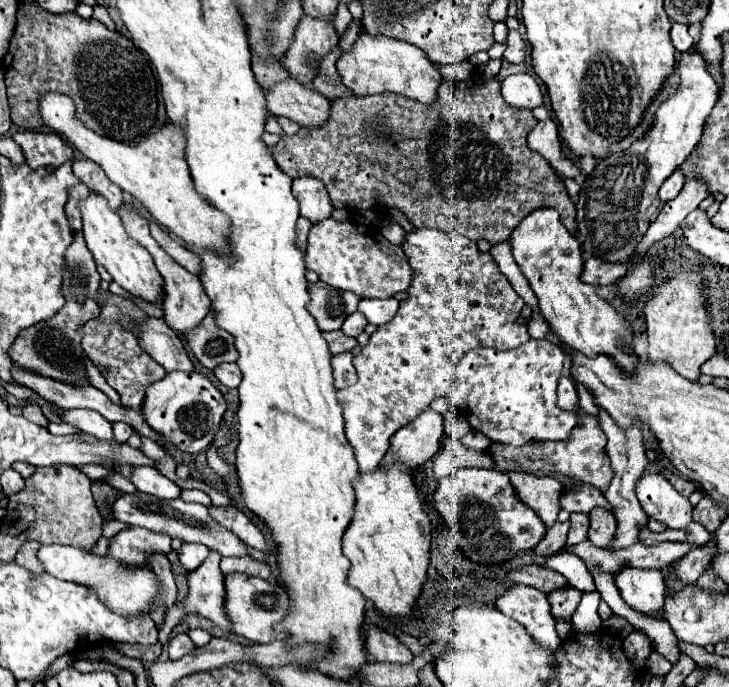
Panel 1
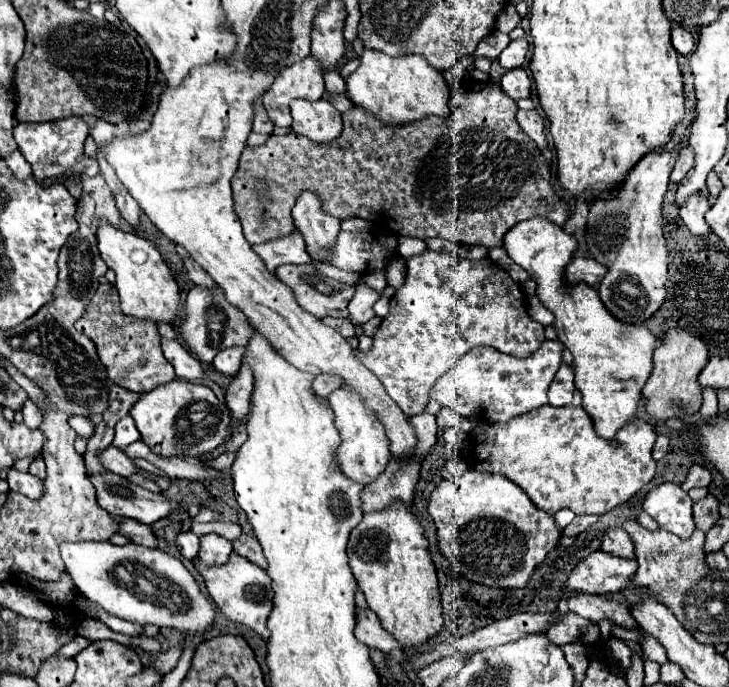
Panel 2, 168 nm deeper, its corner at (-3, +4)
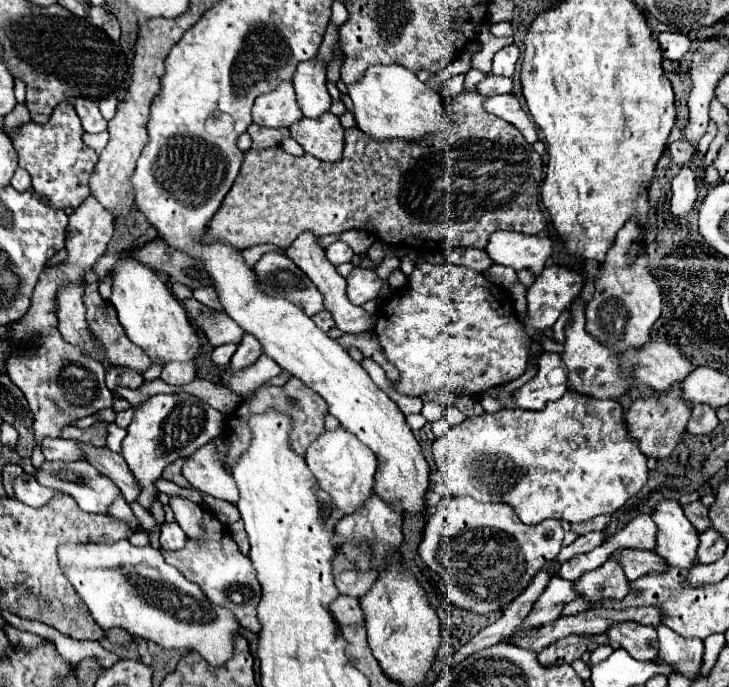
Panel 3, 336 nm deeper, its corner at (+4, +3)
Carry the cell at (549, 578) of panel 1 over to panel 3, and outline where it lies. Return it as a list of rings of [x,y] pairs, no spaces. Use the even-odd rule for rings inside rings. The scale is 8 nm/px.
[[[617,622],[607,630],[607,634],[613,642],[619,642],[635,660],[655,660],[655,656],[659,654],[657,630],[653,626],[643,626],[637,622]]]

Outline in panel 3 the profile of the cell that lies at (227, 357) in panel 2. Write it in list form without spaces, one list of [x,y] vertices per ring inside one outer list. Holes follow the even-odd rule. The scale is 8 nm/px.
[[[223,344],[223,346],[217,346],[211,354],[211,360],[215,366],[229,366],[229,360],[231,356],[235,354],[237,346],[235,344]]]

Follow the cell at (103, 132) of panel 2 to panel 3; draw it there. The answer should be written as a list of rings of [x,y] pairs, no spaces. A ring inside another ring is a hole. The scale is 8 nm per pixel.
[[[77,98],[73,102],[81,122],[83,122],[83,130],[85,132],[103,132],[107,128],[107,120],[101,116],[97,102],[87,100],[87,98]]]

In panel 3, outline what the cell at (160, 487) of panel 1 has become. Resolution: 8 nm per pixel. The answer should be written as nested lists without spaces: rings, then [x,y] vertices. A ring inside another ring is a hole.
[[[43,438],[41,440],[41,452],[45,460],[61,460],[61,462],[73,462],[83,460],[77,442],[75,440],[63,440],[63,438]]]

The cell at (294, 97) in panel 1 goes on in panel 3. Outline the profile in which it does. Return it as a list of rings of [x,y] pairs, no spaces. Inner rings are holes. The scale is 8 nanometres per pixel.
[[[331,112],[325,114],[325,118],[319,118],[317,122],[311,122],[309,118],[301,118],[291,128],[293,140],[297,140],[303,150],[323,162],[339,162],[343,156],[343,126],[337,116]]]

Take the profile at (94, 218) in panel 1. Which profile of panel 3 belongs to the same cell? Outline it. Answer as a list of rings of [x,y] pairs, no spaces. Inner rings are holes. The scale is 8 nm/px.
[[[137,260],[117,264],[113,272],[111,304],[117,310],[125,334],[133,344],[145,350],[145,354],[151,358],[151,364],[165,366],[173,360],[191,362],[197,356],[201,342],[193,324],[187,318],[185,308],[159,280],[159,276],[147,266],[141,266]]]

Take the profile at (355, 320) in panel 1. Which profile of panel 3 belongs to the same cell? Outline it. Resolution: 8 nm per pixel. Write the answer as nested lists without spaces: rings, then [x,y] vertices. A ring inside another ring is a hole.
[[[353,268],[347,276],[347,296],[355,306],[377,298],[381,288],[383,280],[375,274],[373,268]]]

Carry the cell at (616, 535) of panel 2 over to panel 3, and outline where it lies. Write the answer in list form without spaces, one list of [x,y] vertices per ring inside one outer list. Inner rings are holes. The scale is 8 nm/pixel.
[[[619,550],[613,554],[621,566],[625,566],[625,576],[629,578],[629,582],[643,578],[651,572],[665,572],[667,564],[655,554],[655,552],[643,552],[643,550]]]

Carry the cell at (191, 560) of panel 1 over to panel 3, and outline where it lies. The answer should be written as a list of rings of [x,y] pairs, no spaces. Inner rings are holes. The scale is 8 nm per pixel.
[[[165,522],[161,526],[161,548],[163,550],[179,550],[185,546],[185,532],[175,522]]]

